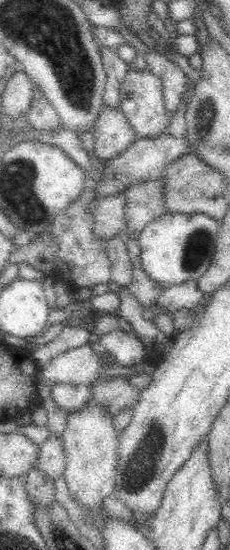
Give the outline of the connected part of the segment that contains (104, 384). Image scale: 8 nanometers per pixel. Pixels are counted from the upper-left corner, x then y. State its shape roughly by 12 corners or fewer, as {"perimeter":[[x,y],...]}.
{"perimeter":[[123,376],[98,378],[88,403],[110,415],[131,409],[139,398]]}

